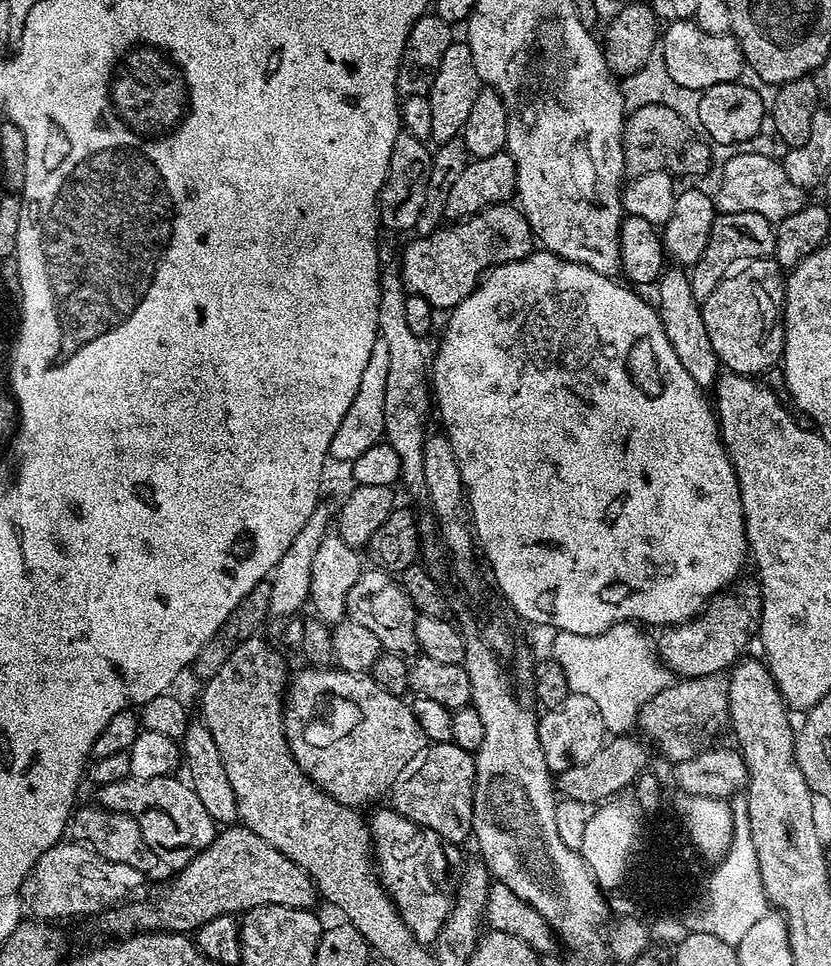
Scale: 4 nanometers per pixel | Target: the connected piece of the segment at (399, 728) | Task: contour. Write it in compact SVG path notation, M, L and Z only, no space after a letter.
M304 666L301 672L293 671L291 673L284 698L284 733L286 742L290 746L290 754L294 754L294 762L311 778L312 782L317 784L330 798L334 798L334 802L347 804L349 808L357 810L363 809L363 804L371 805L376 802L371 802L371 800L376 800L379 796L387 797L393 785L405 775L406 769L423 753L426 747L422 726L418 726L418 718L414 718L412 705L407 699L382 690L382 686L378 686L378 682L374 682L371 674L347 672L335 666Z

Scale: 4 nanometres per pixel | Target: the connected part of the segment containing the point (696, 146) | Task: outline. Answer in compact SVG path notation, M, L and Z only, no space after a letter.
M647 104L641 108L631 109L624 121L624 171L629 177L650 174L651 172L671 172L673 177L700 176L711 164L714 164L714 152L698 135L693 125L685 122L670 106Z

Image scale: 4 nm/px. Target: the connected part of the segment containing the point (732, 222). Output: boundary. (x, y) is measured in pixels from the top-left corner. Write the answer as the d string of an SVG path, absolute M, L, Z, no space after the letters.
M721 212L717 215L710 230L710 238L706 242L706 250L702 250L702 258L691 265L688 281L690 290L694 290L694 298L703 302L714 294L724 277L733 271L737 262L759 260L771 257L776 245L776 230L773 221L762 218L762 214L753 212Z

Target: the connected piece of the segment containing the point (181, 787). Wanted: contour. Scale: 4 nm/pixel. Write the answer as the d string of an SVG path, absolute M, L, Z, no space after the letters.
M161 776L150 779L134 779L128 777L118 782L106 782L95 789L95 803L107 812L120 812L128 815L143 816L142 814L156 810L168 818L168 826L158 828L154 834L158 838L166 837L170 848L192 848L197 852L213 841L218 831L216 820L207 813L206 806L198 799L192 786L178 776Z

